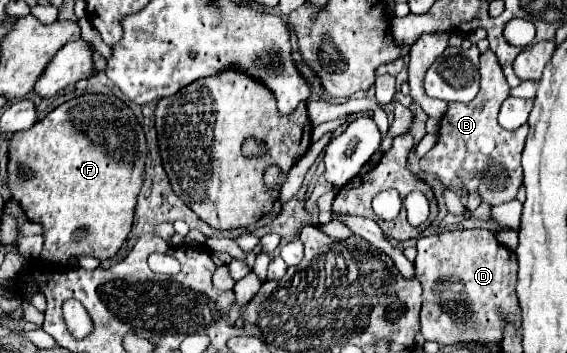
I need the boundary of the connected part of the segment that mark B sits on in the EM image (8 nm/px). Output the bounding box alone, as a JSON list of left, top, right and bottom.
[419,50,529,204]

